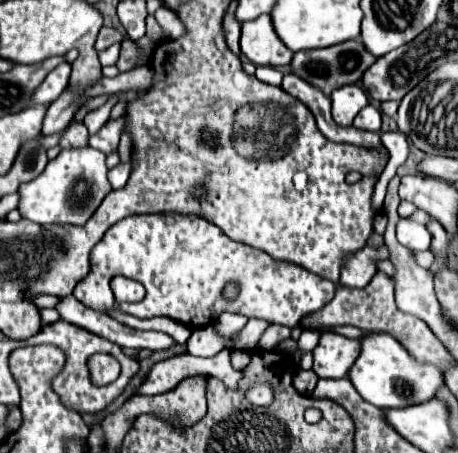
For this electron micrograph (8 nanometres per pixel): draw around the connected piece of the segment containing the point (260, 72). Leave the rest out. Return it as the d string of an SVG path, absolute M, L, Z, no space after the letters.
M257 67L255 77L257 77L259 81L271 83L271 85L279 85L281 79L283 79L283 73L281 73L279 69L273 69L273 67Z

